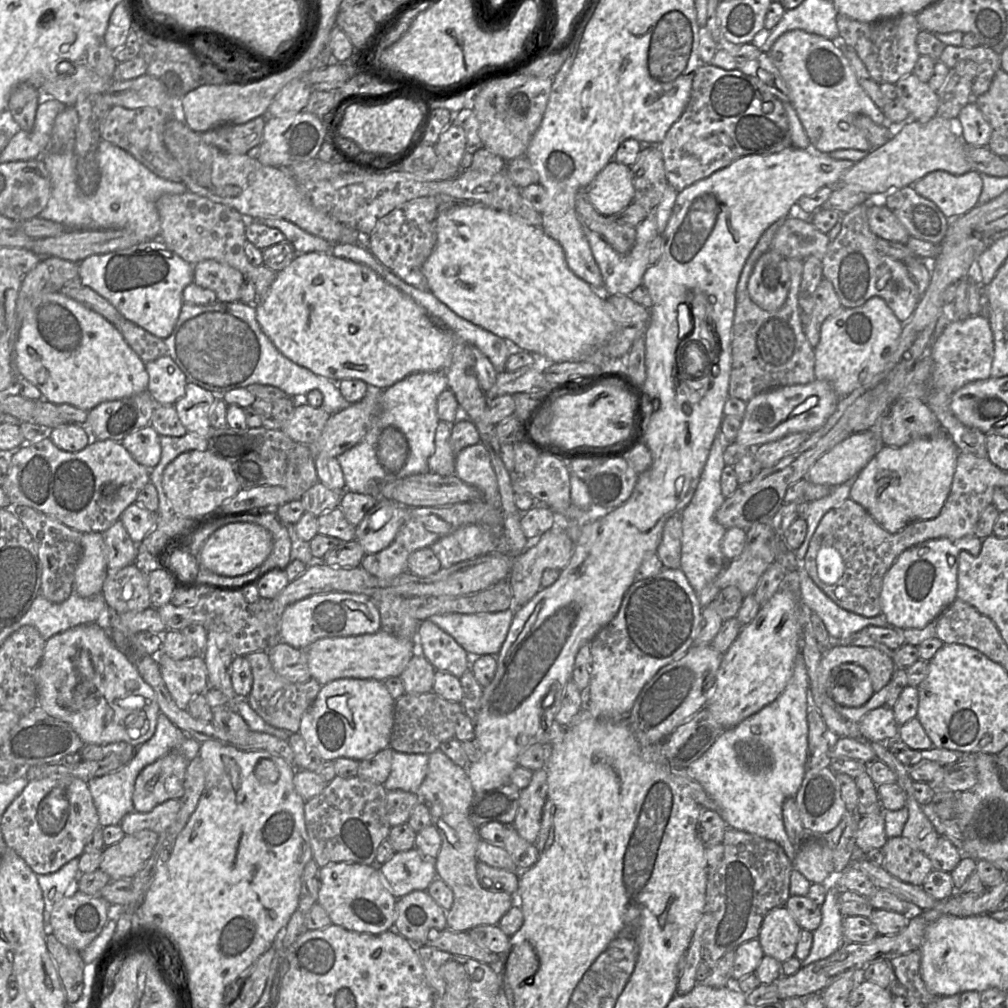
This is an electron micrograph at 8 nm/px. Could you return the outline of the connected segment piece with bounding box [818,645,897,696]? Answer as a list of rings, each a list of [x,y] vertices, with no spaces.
[[[834,645],[822,655],[818,666],[818,686],[822,694],[829,696],[829,674],[842,663],[855,663],[863,667],[870,676],[874,692],[888,685],[897,669],[891,657],[874,647]]]

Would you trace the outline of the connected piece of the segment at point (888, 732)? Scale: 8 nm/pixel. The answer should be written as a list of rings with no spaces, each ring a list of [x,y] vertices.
[[[883,705],[870,710],[858,722],[865,741],[881,742],[887,738],[898,736],[899,726],[891,707]]]

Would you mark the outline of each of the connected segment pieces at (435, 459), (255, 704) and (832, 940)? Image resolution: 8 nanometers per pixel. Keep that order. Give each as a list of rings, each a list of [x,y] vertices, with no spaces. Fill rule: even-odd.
[[[439,421],[435,434],[435,451],[428,460],[428,473],[442,476],[455,474],[455,455],[452,451],[451,427],[445,421]]]
[[[254,652],[245,656],[253,674],[253,686],[247,700],[251,708],[269,725],[298,733],[304,713],[316,699],[322,685],[311,679],[306,683],[291,683],[278,675],[267,652]]]
[[[829,882],[824,902],[820,906],[821,923],[812,931],[812,945],[808,956],[800,961],[800,968],[825,959],[846,943],[842,932],[842,913],[838,908],[839,887]]]

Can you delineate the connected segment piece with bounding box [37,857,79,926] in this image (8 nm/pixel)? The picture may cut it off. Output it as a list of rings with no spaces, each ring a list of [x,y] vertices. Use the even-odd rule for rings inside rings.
[[[76,857],[54,873],[37,875],[44,900],[43,921],[45,926],[48,925],[47,919],[50,918],[54,905],[64,897],[66,889],[76,877],[79,870],[78,864],[79,857]]]

